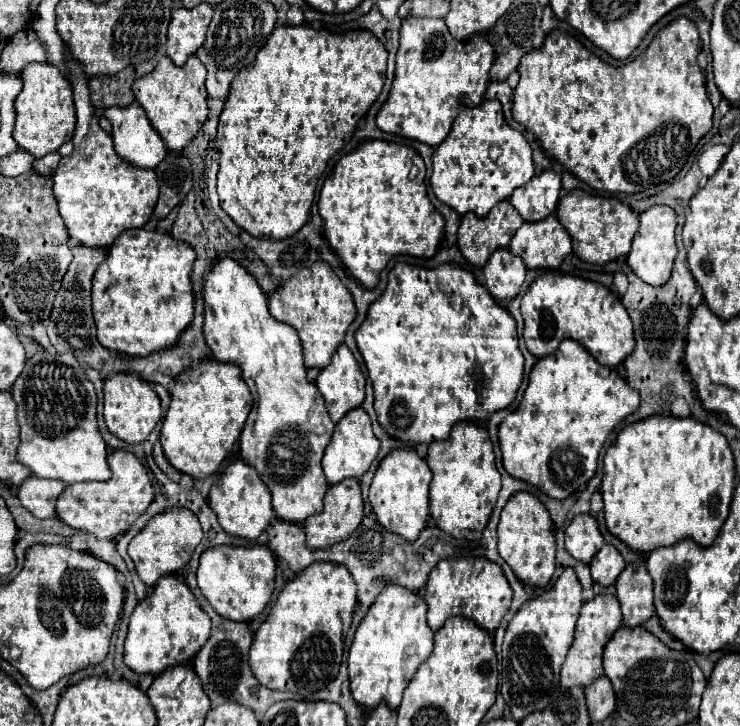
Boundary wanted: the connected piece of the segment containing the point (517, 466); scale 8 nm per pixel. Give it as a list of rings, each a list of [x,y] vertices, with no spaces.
[[[562,340],[556,352],[534,364],[522,404],[500,424],[504,468],[512,478],[540,486],[554,500],[564,500],[592,480],[604,440],[638,404],[638,392],[616,370],[598,364],[578,342]]]

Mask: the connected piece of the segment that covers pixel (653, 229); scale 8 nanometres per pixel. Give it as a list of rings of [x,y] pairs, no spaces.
[[[652,206],[640,214],[640,230],[632,242],[632,250],[628,254],[628,264],[638,278],[642,278],[650,286],[662,286],[672,276],[674,258],[676,258],[676,214],[668,206]]]

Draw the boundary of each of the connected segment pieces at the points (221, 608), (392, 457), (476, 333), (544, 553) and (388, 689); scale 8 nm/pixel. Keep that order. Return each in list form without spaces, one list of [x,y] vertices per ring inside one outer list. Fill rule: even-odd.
[[[218,546],[202,554],[198,566],[198,588],[212,604],[212,608],[234,622],[248,622],[262,614],[266,604],[272,598],[276,580],[276,556],[268,546]]]
[[[398,448],[392,450],[378,466],[374,480],[370,484],[370,506],[374,514],[378,516],[378,522],[402,536],[404,540],[416,540],[420,532],[426,528],[428,520],[428,484],[432,480],[432,472],[428,464],[416,454],[416,450],[410,448]]]
[[[398,262],[390,270],[384,294],[370,306],[366,320],[358,328],[356,344],[372,380],[378,422],[406,446],[444,440],[450,428],[462,420],[486,420],[494,412],[508,408],[522,384],[524,358],[518,348],[516,320],[468,270],[456,264],[424,270]]]
[[[518,492],[504,506],[498,524],[498,552],[522,584],[540,586],[540,588],[548,586],[556,568],[554,566],[554,554],[556,554],[554,524],[544,504],[538,502],[532,494]]]
[[[386,586],[360,622],[350,646],[348,676],[356,704],[366,710],[374,710],[384,702],[388,708],[396,710],[400,706],[402,692],[418,666],[432,654],[432,644],[434,632],[426,622],[424,598],[402,586]]]

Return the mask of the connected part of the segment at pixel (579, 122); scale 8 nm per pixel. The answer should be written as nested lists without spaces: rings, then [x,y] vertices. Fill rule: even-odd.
[[[680,16],[660,30],[642,56],[622,68],[614,68],[572,36],[554,30],[546,36],[544,46],[528,52],[518,66],[520,82],[514,90],[512,116],[536,134],[548,156],[556,158],[588,186],[624,194],[644,192],[670,182],[682,170],[698,140],[712,128],[712,104],[698,66],[698,46],[700,36],[696,24]]]

